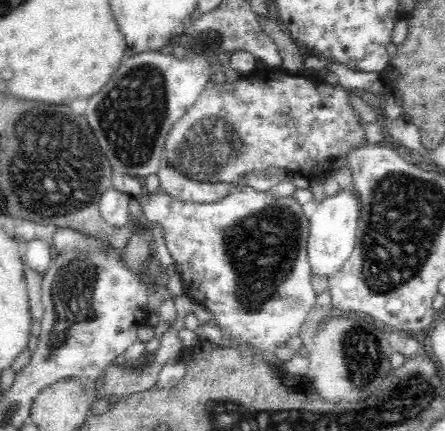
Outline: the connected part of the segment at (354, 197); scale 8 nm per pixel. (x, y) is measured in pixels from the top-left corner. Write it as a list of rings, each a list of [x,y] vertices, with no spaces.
[[[357,188],[342,190],[336,196],[322,199],[316,208],[316,214],[309,219],[309,237],[307,250],[311,274],[330,278],[338,272],[348,260],[356,242],[358,218],[361,217],[361,201]]]

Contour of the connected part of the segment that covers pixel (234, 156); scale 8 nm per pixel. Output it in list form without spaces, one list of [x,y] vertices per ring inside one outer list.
[[[266,68],[266,74],[262,72],[260,76],[254,76],[250,78],[246,76],[246,80],[238,80],[238,82],[232,82],[232,84],[214,84],[214,82],[208,80],[202,92],[199,94],[194,106],[190,107],[190,110],[186,111],[186,114],[182,115],[182,118],[178,119],[167,134],[167,140],[165,143],[165,150],[162,154],[162,159],[166,160],[168,169],[175,170],[175,173],[182,174],[184,178],[194,180],[196,182],[204,183],[229,183],[232,186],[238,186],[243,183],[247,174],[257,173],[259,170],[269,168],[284,169],[289,176],[300,176],[306,181],[312,181],[313,179],[319,179],[324,177],[332,170],[332,164],[338,157],[346,157],[348,150],[358,146],[358,143],[366,143],[366,135],[364,135],[364,125],[356,114],[356,111],[352,109],[350,105],[350,99],[348,94],[353,91],[350,89],[344,89],[340,85],[329,85],[325,81],[314,82],[307,78],[300,78],[300,76],[280,76],[276,78],[274,76],[276,72],[272,72],[272,68]]]

